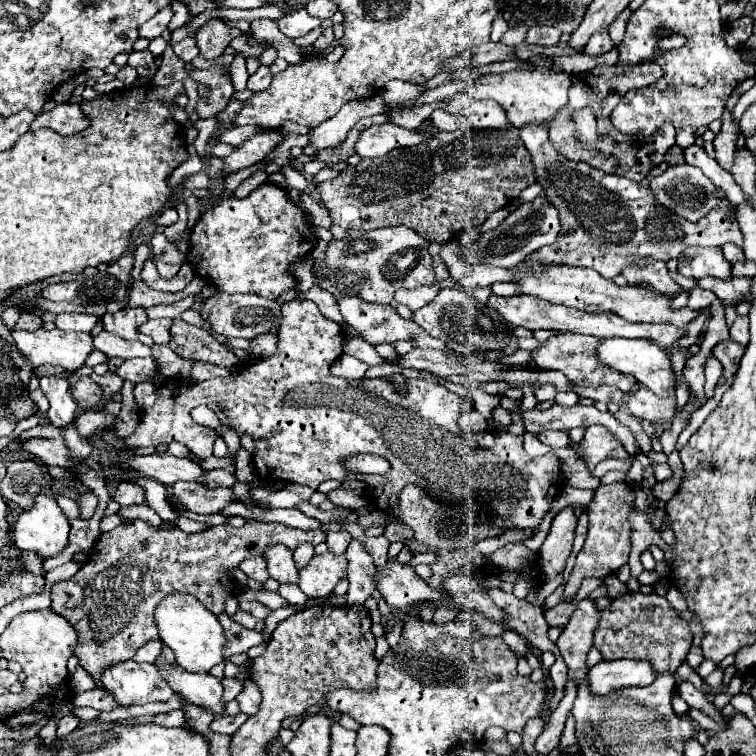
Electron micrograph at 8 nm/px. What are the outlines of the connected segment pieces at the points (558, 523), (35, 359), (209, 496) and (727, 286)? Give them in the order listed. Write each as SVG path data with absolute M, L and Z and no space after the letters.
M573 506L563 508L551 524L549 536L545 538L541 546L541 568L545 570L545 580L555 578L557 572L563 570L565 560L569 558L573 550L575 540L575 528L577 528L577 514Z
M13 330L17 348L29 358L31 366L41 364L63 366L77 370L85 366L87 356L93 352L93 336L89 332L63 332L63 330Z
M195 482L173 484L171 494L173 494L173 502L179 508L197 512L197 514L215 514L223 510L231 502L231 496L233 496L233 492L227 488L205 488Z
M701 278L697 284L705 290L711 290L723 304L751 300L751 278L731 278L729 282L719 282L719 278Z

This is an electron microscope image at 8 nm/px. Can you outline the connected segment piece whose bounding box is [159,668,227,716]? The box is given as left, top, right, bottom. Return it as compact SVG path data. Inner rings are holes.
M181 668L159 670L167 684L187 698L189 702L209 708L215 716L227 716L225 702L223 702L223 686L221 680L213 678L211 674L191 674Z

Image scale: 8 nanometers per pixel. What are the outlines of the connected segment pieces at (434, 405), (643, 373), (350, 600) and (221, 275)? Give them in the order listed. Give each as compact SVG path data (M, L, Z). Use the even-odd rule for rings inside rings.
M301 298L285 302L283 322L277 334L279 348L271 358L257 360L251 366L243 364L237 376L231 374L227 378L213 378L213 380L199 382L195 386L187 386L187 384L179 384L177 380L171 380L171 386L161 386L157 390L159 400L151 408L139 414L141 422L137 430L129 436L127 446L157 448L159 444L169 444L175 440L175 442L185 444L197 458L209 458L213 455L213 442L215 442L217 432L193 422L189 412L191 408L199 404L217 402L219 406L227 408L225 416L231 418L229 426L235 428L237 434L249 432L255 438L257 450L253 454L253 460L255 460L259 478L267 476L267 480L295 482L295 484L305 484L317 490L317 486L325 480L339 480L339 482L353 480L353 476L349 476L349 472L343 470L341 458L353 452L373 452L373 454L385 456L393 466L393 470L385 476L385 480L361 478L361 482L367 484L367 494L377 510L395 512L401 490L407 484L415 484L423 488L431 498L437 498L439 502L457 504L465 496L487 502L491 520L499 528L505 528L505 530L525 530L525 528L537 530L539 528L557 492L553 486L553 476L557 476L557 470L561 470L561 462L555 454L529 458L527 452L523 450L523 436L513 436L507 432L489 434L491 442L485 442L487 436L465 436L465 434L461 436L457 420L461 416L463 398L455 392L449 392L443 386L435 386L425 380L407 380L405 392L401 394L395 388L395 384L387 378L347 380L347 378L333 376L329 368L333 361L343 353L344 338L342 327L337 322L325 318L313 302L301 300Z
M601 338L595 358L617 370L623 374L631 374L639 384L647 386L649 390L653 390L659 396L667 396L669 388L675 388L675 376L671 370L671 362L669 362L669 354L665 350L661 350L657 344L649 342L649 340L629 340L629 338Z
M353 540L345 552L348 566L349 586L346 602L349 605L363 605L375 592L375 566L371 554L365 550L361 540Z
M265 182L245 198L229 196L219 206L207 210L193 226L189 242L189 264L195 274L217 286L219 292L251 292L279 298L287 290L297 290L291 266L315 248L317 236L305 212L289 200L285 188Z

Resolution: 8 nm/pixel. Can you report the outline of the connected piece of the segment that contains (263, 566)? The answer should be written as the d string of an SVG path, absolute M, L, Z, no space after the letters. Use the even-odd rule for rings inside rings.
M263 556L259 558L249 558L243 562L243 566L239 566L249 578L253 580L259 580L259 582L265 582L269 578L269 572L267 572L267 560Z

